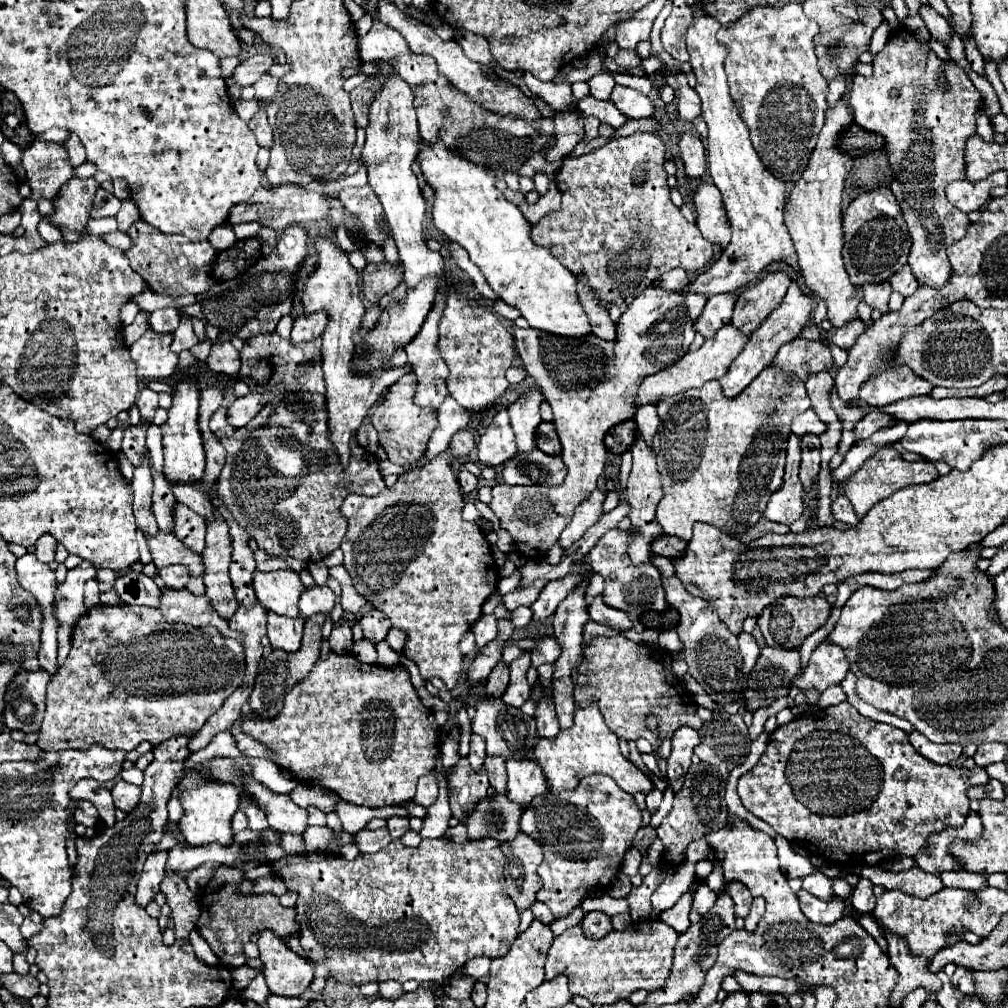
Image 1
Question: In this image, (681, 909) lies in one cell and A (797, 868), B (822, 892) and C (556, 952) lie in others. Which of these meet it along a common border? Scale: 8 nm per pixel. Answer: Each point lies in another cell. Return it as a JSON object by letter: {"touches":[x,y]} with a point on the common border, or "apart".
{"A":"apart","B":"apart","C":{"touches":[669,925]}}

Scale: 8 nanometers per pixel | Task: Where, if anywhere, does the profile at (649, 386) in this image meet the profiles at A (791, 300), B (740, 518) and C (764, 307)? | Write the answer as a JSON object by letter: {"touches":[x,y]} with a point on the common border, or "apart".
{"A":{"touches":[734,359]},"B":{"touches":[687,390]},"C":{"touches":[738,330]}}

